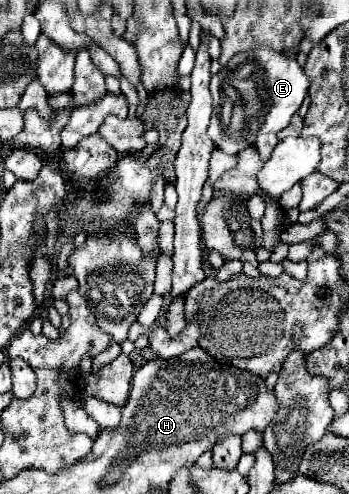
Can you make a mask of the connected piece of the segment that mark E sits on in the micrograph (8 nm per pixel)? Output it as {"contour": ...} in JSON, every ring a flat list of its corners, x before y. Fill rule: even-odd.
{"contour":[[253,48,243,56,235,56,211,78,211,96,213,96,213,114,209,124,211,140,223,150,225,154,239,154,247,146,253,146,259,134,279,132,283,130,291,116,303,104,310,82,303,68,293,58,285,58,281,52,271,52,269,48]]}

